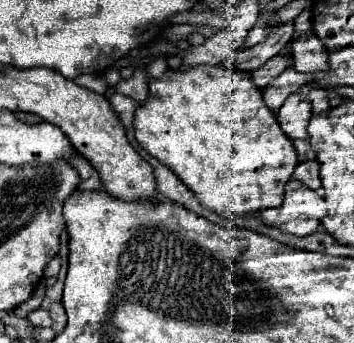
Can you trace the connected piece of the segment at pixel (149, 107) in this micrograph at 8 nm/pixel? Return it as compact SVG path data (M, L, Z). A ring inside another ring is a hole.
M198 65L198 67L190 67L190 69L168 69L162 77L158 79L148 79L150 85L150 95L144 103L140 103L140 107L134 113L134 137L140 143L142 149L146 149L152 157L156 157L160 163L164 163L166 167L170 167L180 179L182 183L186 183L196 197L200 199L200 203L212 211L224 213L228 217L240 217L244 213L254 213L258 209L266 209L266 207L276 207L282 203L282 193L284 193L284 185L288 183L288 179L292 177L292 171L298 163L298 155L294 149L294 143L290 137L286 137L286 133L282 133L276 115L272 109L266 109L266 103L262 101L262 89L258 89L250 77L248 71L236 71L236 69L226 69L224 65Z

